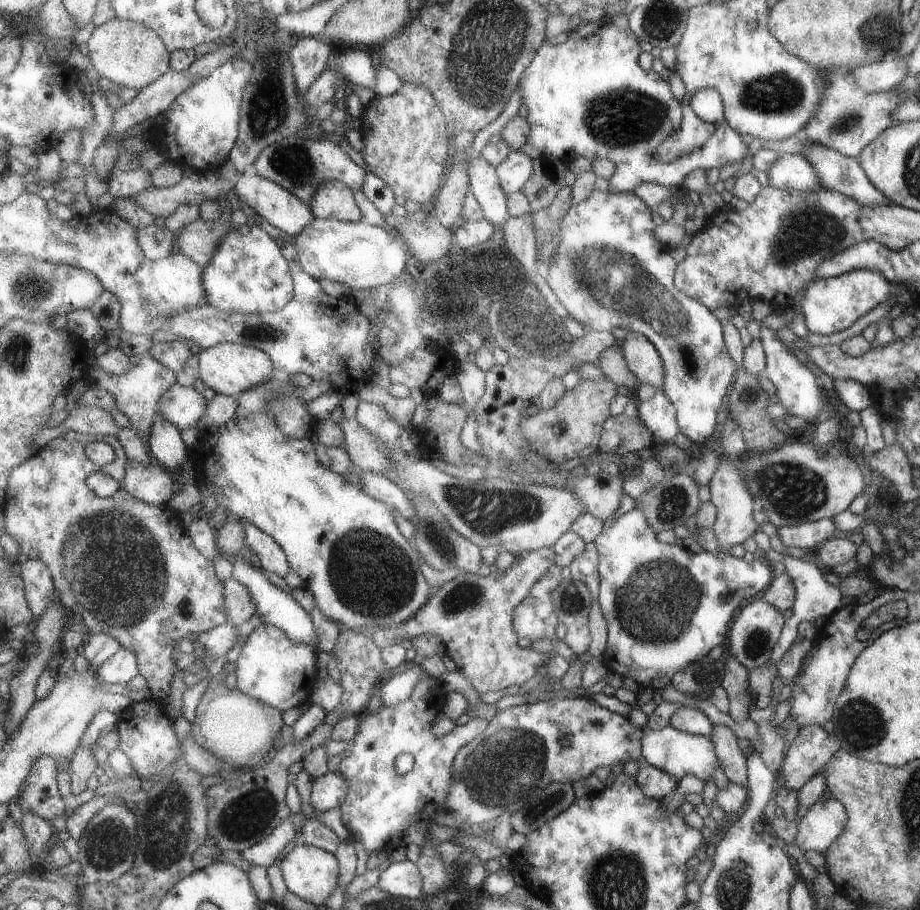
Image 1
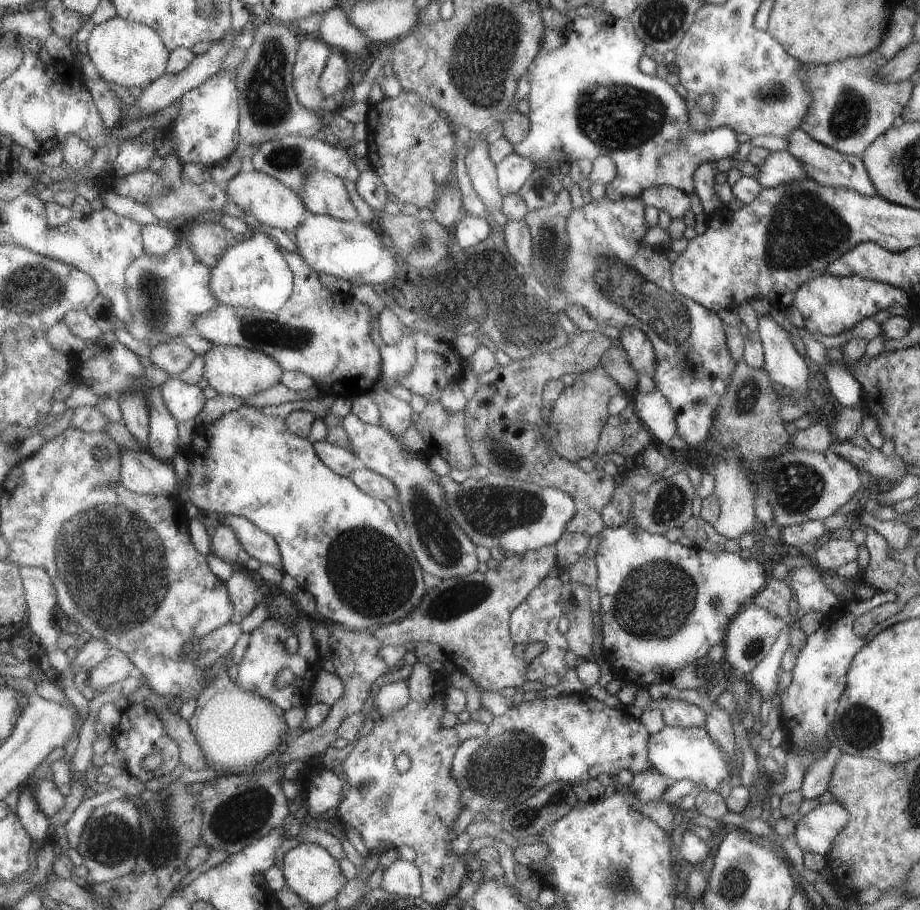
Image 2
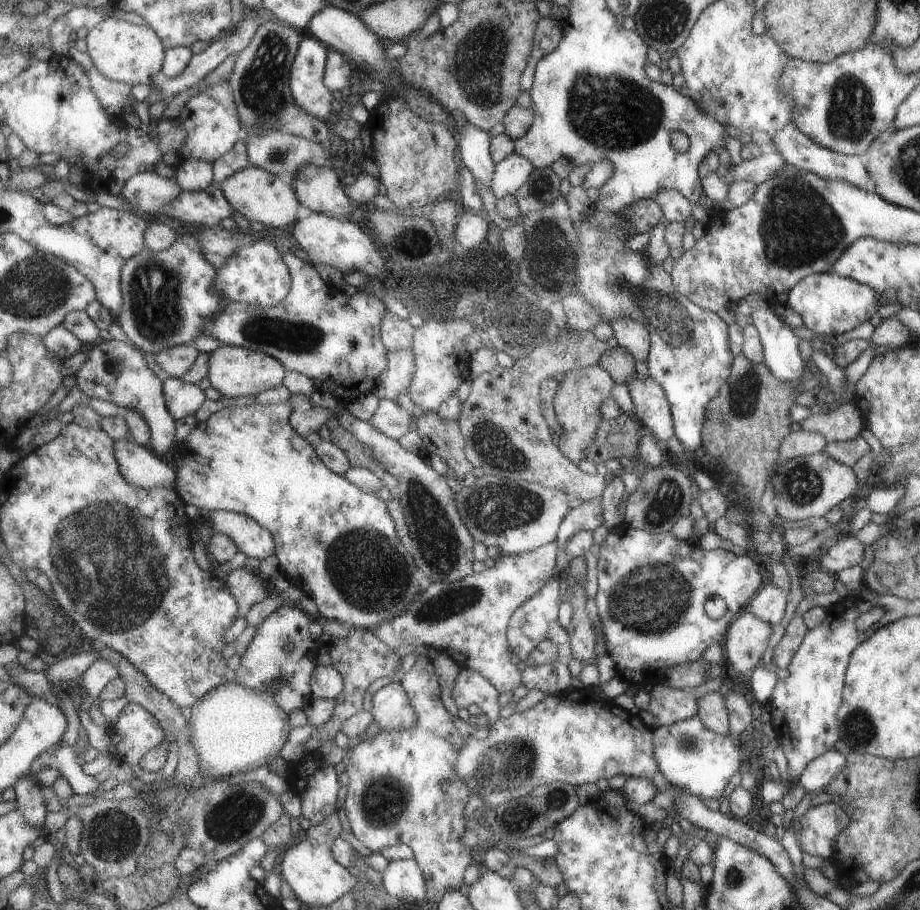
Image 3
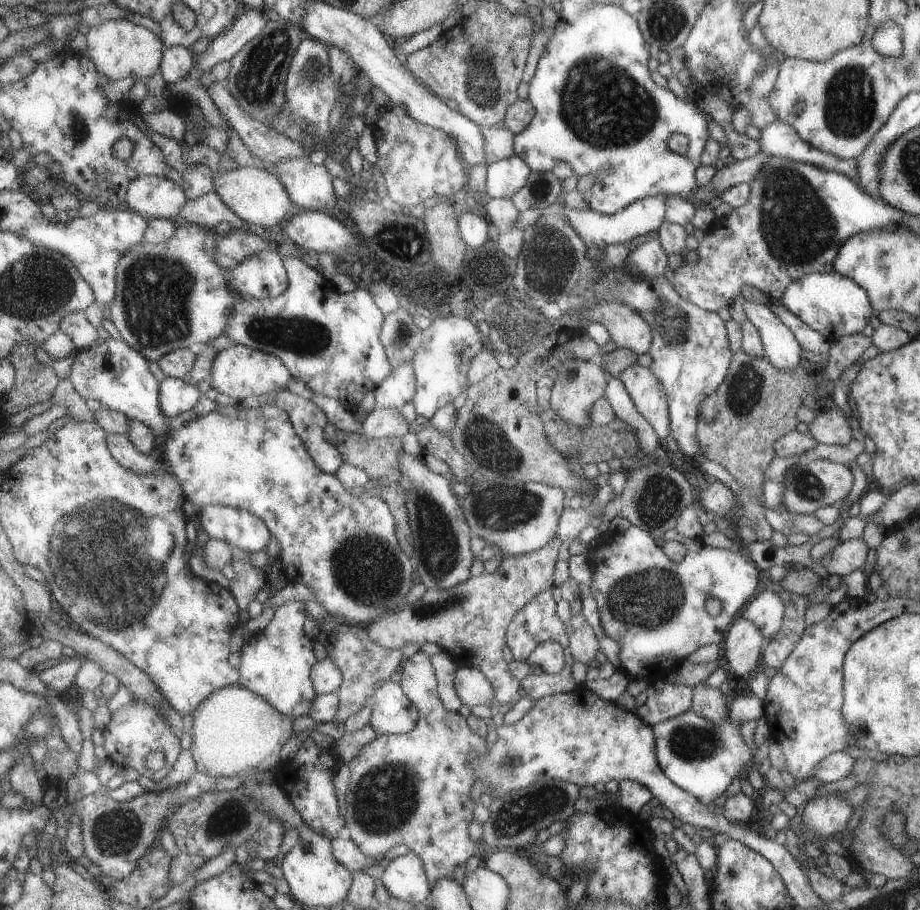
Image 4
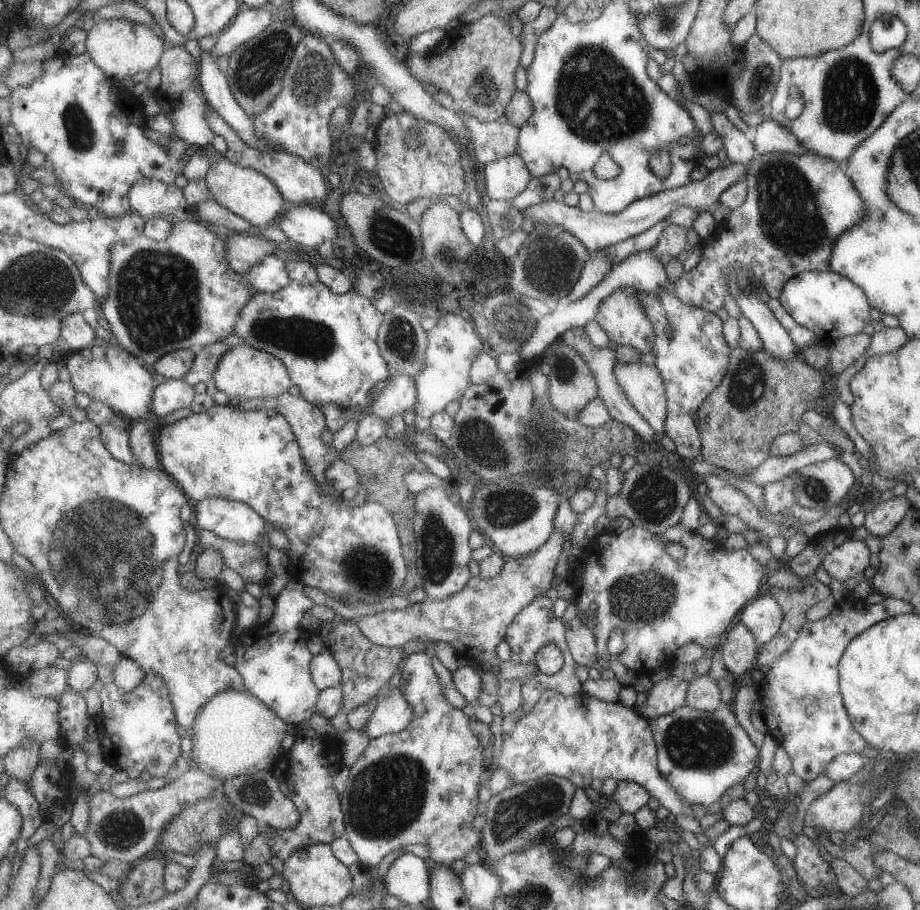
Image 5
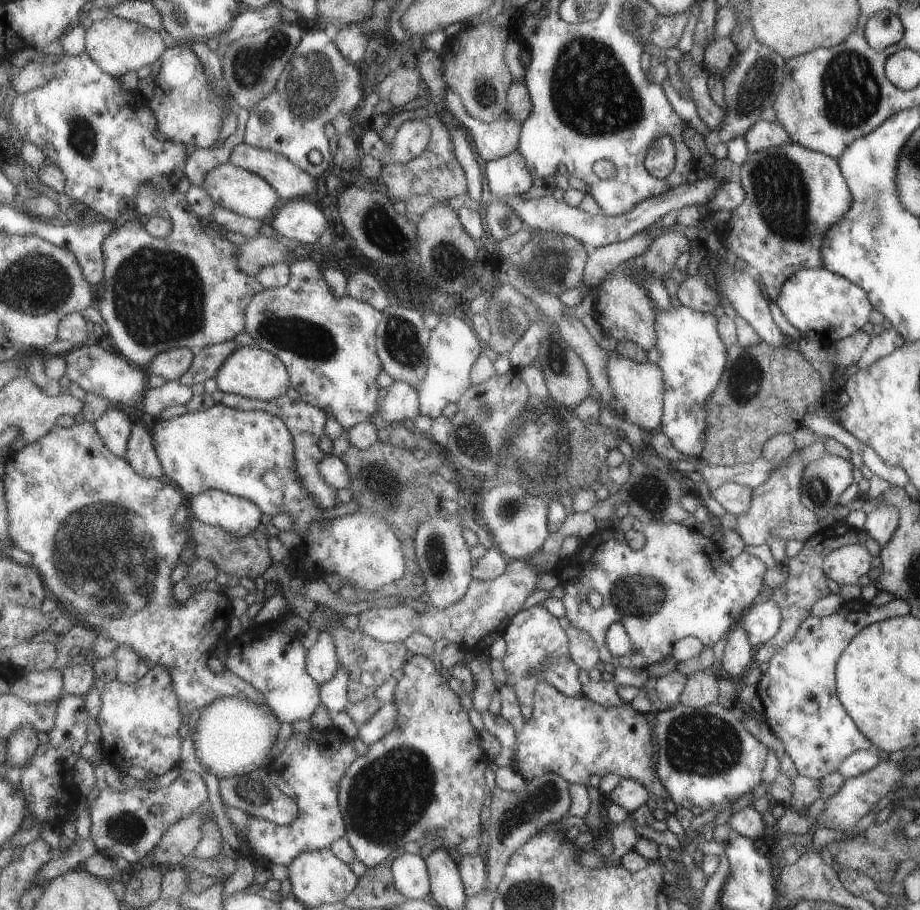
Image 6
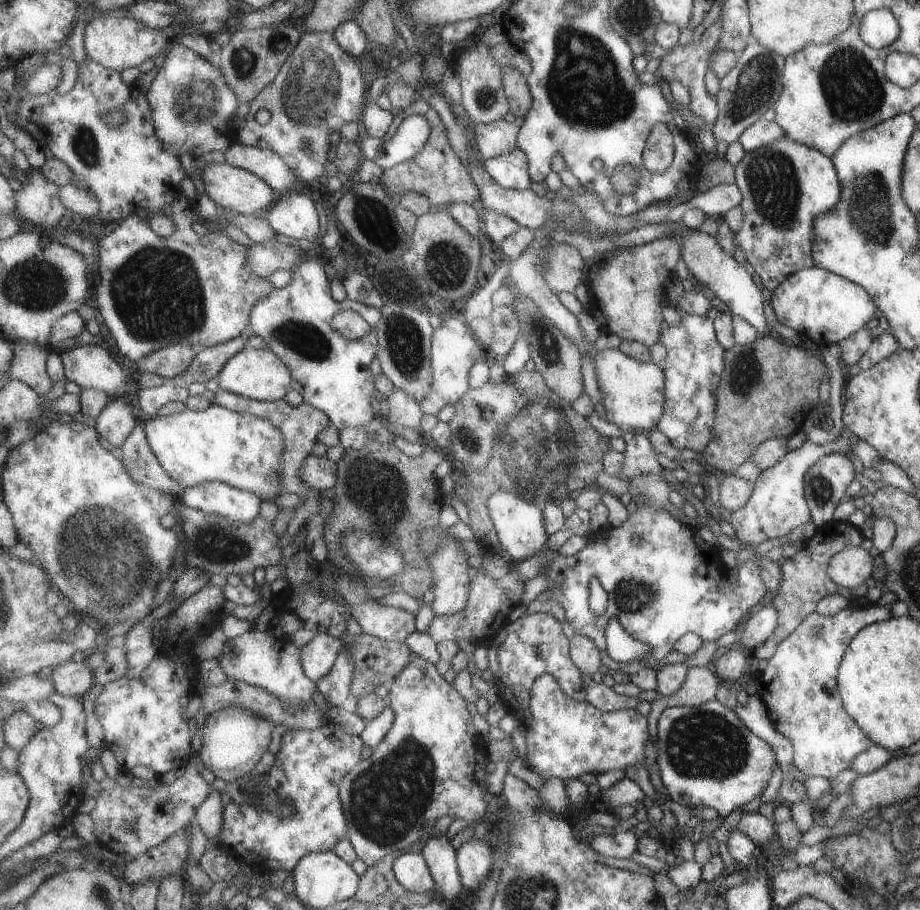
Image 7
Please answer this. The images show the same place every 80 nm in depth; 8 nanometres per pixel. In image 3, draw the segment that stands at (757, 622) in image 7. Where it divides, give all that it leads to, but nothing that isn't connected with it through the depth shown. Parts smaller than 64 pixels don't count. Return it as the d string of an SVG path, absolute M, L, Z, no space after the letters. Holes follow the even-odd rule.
M766 585L746 606L747 612L757 615L761 620L777 626L785 612L786 592L775 585Z

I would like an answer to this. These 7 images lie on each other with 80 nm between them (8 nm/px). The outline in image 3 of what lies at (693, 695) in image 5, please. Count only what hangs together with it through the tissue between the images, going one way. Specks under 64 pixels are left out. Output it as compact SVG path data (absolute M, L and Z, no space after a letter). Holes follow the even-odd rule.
M721 690L707 693L698 700L698 715L716 733L726 735L729 732L729 709Z

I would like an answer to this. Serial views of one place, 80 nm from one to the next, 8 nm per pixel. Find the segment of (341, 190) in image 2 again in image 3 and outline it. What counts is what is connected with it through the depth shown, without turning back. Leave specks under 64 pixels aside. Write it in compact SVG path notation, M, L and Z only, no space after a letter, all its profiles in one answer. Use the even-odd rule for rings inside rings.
M305 165L293 182L300 204L313 213L344 218L355 204L351 204L338 172L331 167Z

